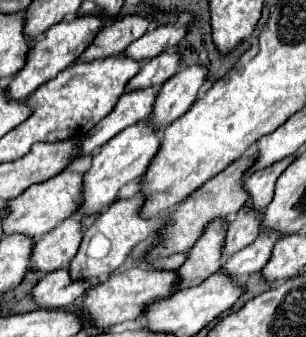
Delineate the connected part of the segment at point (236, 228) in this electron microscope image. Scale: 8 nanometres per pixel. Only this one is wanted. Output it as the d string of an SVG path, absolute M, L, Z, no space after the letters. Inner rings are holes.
M241 208L235 218L229 224L227 240L225 240L225 256L235 254L237 250L249 246L261 232L261 214L257 214L253 208Z

